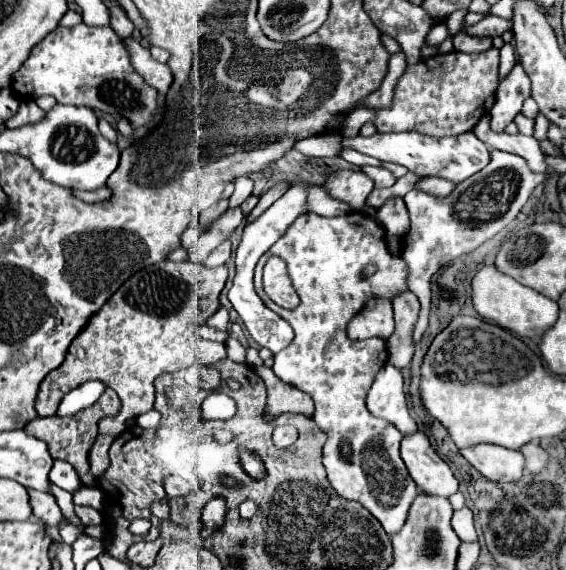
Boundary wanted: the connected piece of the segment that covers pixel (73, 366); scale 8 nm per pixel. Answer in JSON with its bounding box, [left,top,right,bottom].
[36,261,228,473]

